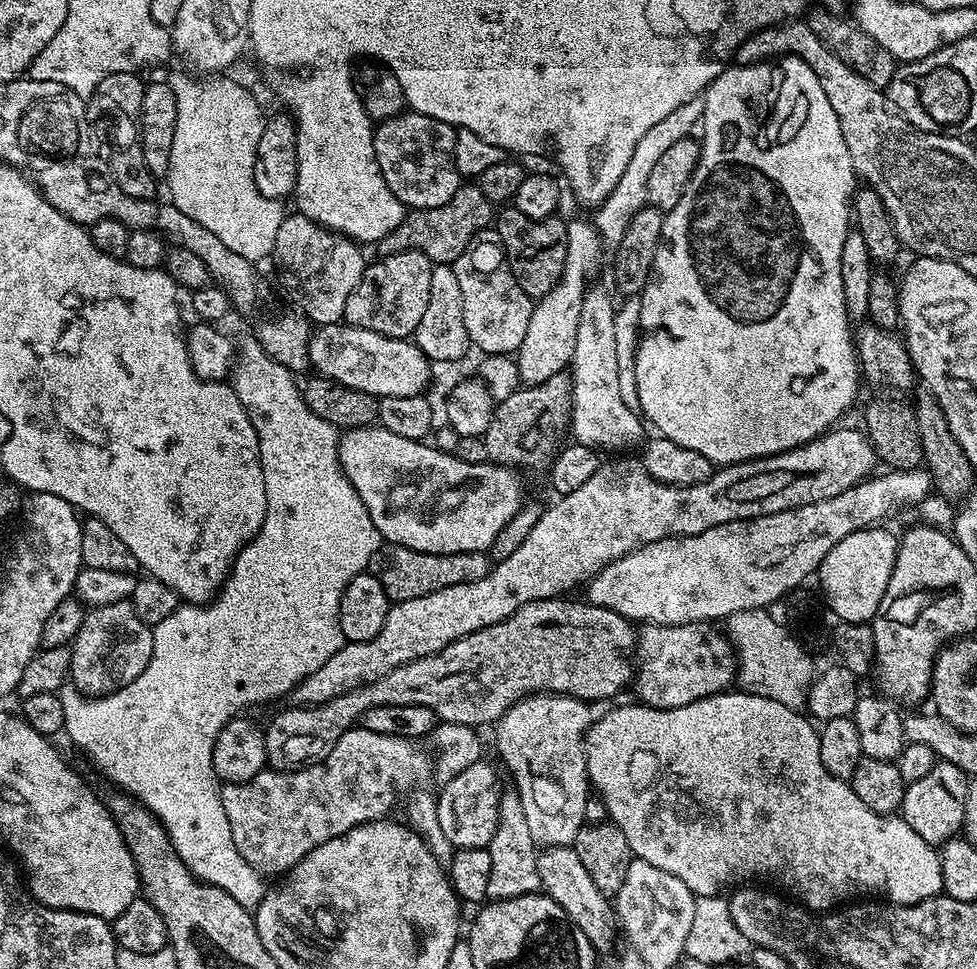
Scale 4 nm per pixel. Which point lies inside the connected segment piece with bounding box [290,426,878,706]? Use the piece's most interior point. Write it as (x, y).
(621, 507)

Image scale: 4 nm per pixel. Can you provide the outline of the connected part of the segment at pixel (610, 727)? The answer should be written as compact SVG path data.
M729 690L677 708L652 708L639 702L624 704L621 708L610 709L605 716L597 715L593 719L584 738L584 757L591 791L600 796L602 802L606 802L609 821L616 824L622 834L626 834L633 857L650 862L650 866L658 866L658 870L666 870L666 874L674 874L674 878L686 882L695 897L719 896L725 891L723 888L731 889L755 881L752 880L755 876L781 880L785 888L783 891L789 897L817 914L835 909L853 898L883 898L893 904L917 904L943 893L939 851L918 838L903 816L870 810L870 806L866 806L866 802L854 794L851 783L831 776L826 766L822 766L817 725L803 711L782 706L782 702L774 702L774 698L762 698L759 694L743 690Z

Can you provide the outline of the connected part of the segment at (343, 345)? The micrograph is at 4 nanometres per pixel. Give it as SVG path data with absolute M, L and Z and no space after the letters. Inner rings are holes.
M343 322L319 325L312 332L308 361L319 375L377 398L423 395L432 374L431 360L414 342L392 339Z

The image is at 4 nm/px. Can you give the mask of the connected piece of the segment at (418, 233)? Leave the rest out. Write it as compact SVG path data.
M464 182L454 194L454 198L450 198L450 202L433 208L409 211L402 218L402 222L398 222L394 230L390 230L390 234L386 234L378 241L378 249L380 248L378 252L380 256L389 256L402 250L418 250L426 254L426 258L430 258L433 265L453 265L462 254L462 250L466 250L466 246L470 246L473 238L479 232L485 231L493 220L494 205L486 198L479 183Z

